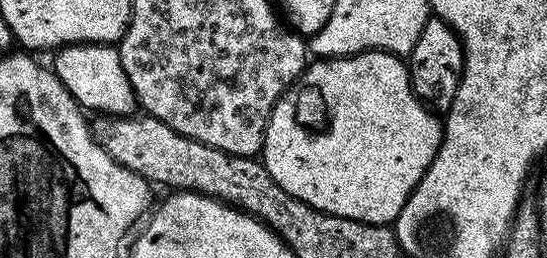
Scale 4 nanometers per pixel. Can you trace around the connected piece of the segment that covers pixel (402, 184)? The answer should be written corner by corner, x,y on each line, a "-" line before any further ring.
359,52
355,56
333,56
319,58
308,63
307,69
293,81
287,93
273,106
271,117
267,123
267,129
263,135
263,150
261,159
269,170
269,174
293,198
305,202
322,212
328,212
341,218
353,218
366,224
390,225
401,214
405,202
411,197
411,192
421,182
421,178
427,173
427,167
433,162
437,150
443,141
443,126
438,116
428,108
422,100
416,96
411,85
411,74
408,65
394,52

